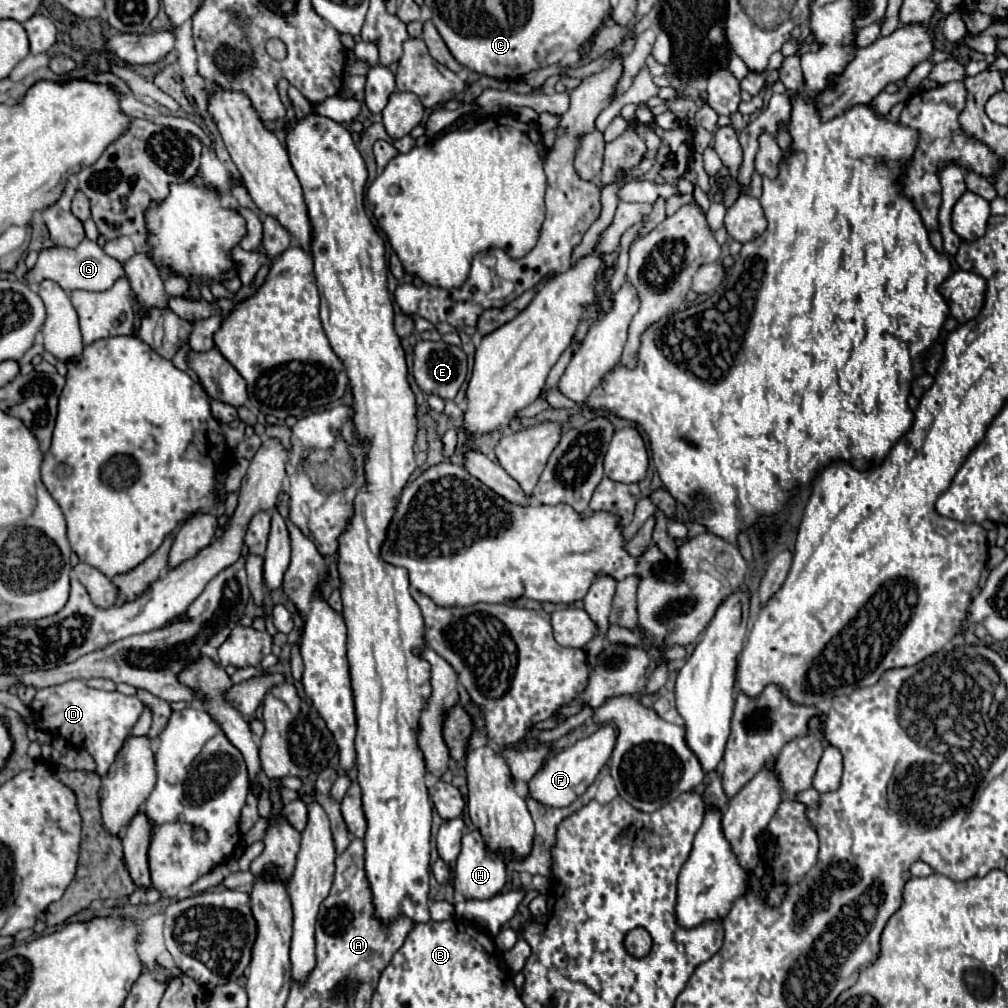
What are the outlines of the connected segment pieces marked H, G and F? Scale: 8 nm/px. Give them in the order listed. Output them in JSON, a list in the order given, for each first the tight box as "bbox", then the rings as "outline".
[{"bbox":[455,830,507,900],"outline":[[[471,830],[461,840],[461,852],[455,862],[455,890],[463,894],[467,900],[485,900],[493,898],[503,890],[507,882],[507,870],[505,870],[505,856],[497,850],[491,850],[485,842],[479,830]]]},{"bbox":[27,240,125,292],"outline":[[[83,240],[79,246],[75,248],[61,248],[61,246],[53,246],[49,250],[39,252],[39,260],[35,264],[35,268],[29,270],[27,274],[27,282],[31,284],[39,284],[41,280],[49,278],[53,282],[57,282],[63,290],[91,290],[91,292],[103,292],[109,290],[119,278],[125,278],[125,270],[123,264],[111,256],[107,256],[103,252],[103,248],[97,242],[91,240]]]},{"bbox":[527,724,617,808],"outline":[[[605,724],[605,726],[597,728],[593,734],[589,734],[587,738],[581,738],[573,746],[561,750],[559,754],[549,758],[541,766],[541,770],[531,778],[531,782],[527,784],[529,794],[545,806],[555,806],[555,808],[569,806],[577,796],[581,796],[589,788],[589,784],[595,780],[595,776],[607,764],[607,760],[613,752],[613,746],[615,746],[615,738],[617,738],[615,728]]]}]

